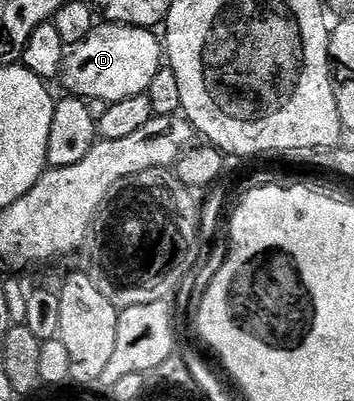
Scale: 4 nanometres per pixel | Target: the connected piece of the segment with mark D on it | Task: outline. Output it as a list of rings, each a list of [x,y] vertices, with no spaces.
[[[100,22],[76,47],[70,48],[63,63],[64,92],[88,101],[110,105],[125,101],[125,97],[147,94],[149,85],[157,77],[165,63],[165,47],[155,36],[154,30],[146,27],[130,27],[128,23]]]

